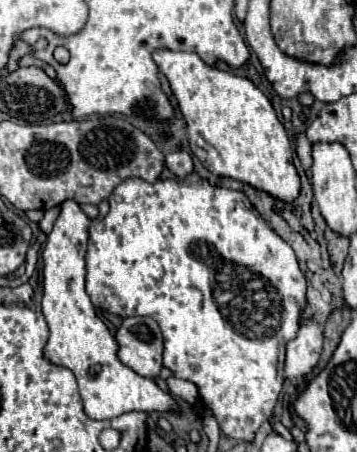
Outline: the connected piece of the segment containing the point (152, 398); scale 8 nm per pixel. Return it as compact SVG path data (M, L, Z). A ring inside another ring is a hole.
M67 200L61 204L61 214L47 236L47 244L41 252L43 260L43 302L41 310L49 324L51 336L45 346L45 358L53 364L69 368L79 384L85 414L93 420L109 420L131 410L141 412L175 412L179 414L177 400L161 390L151 378L139 376L125 366L119 356L119 344L105 322L91 308L91 300L85 292L85 250L87 228L91 220L83 214L79 204Z

